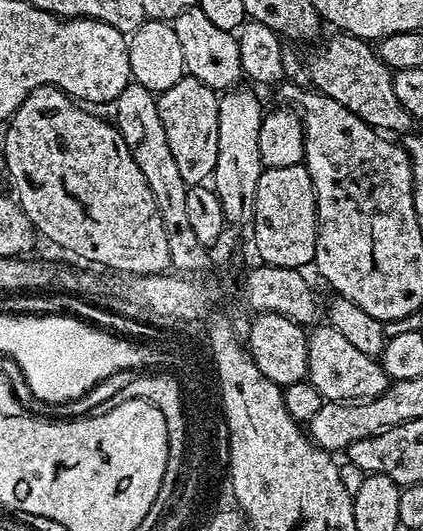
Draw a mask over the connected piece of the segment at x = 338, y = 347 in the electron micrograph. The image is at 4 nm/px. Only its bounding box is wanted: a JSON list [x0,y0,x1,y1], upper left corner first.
[306,324,392,402]

